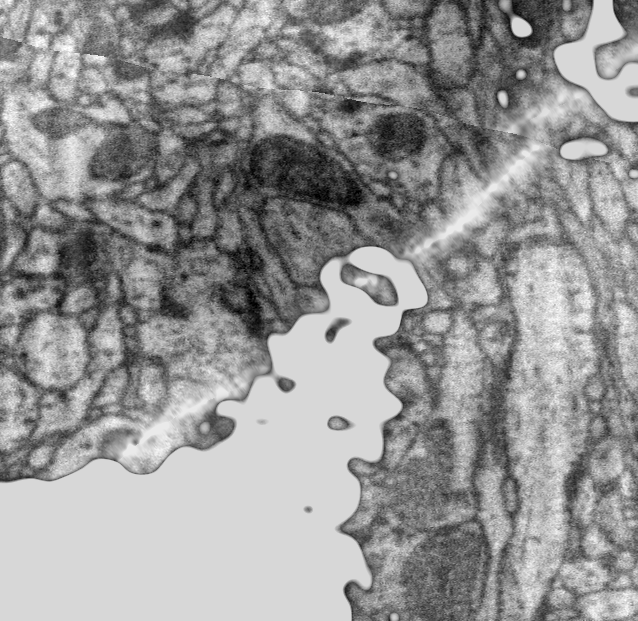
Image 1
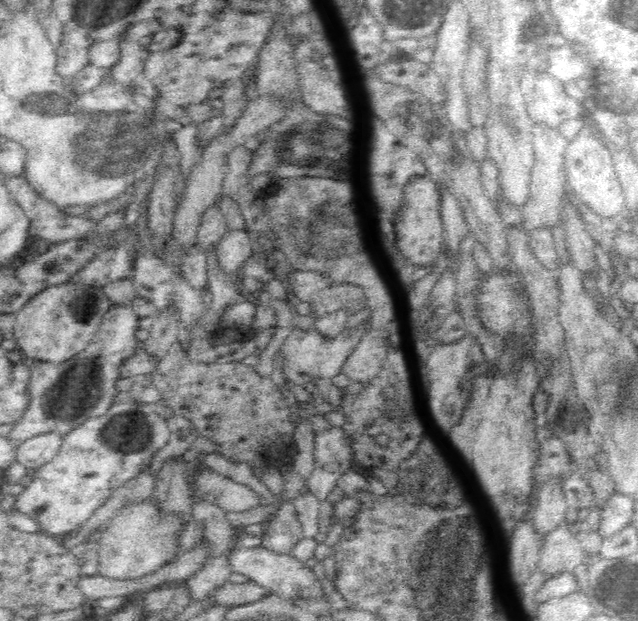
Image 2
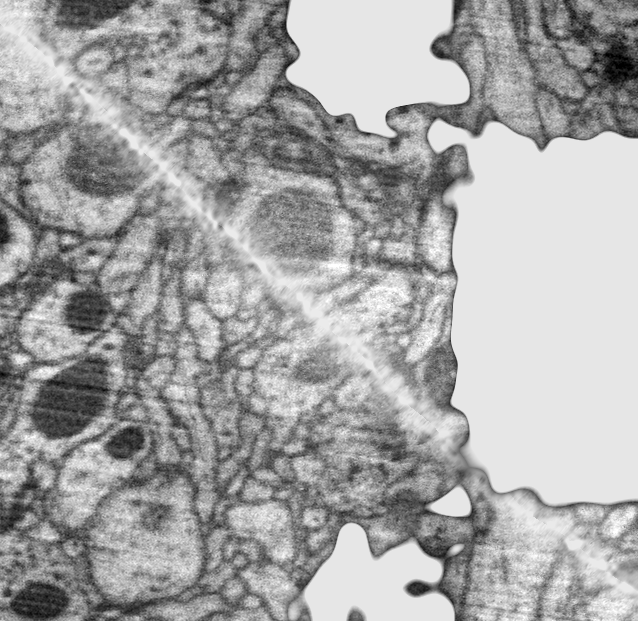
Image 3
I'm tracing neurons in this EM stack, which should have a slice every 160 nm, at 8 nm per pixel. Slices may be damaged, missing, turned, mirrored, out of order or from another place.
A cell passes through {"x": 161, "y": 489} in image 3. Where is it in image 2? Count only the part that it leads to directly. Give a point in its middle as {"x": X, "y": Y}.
{"x": 141, "y": 539}

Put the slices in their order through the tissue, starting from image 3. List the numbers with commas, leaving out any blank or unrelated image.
3, 2, 1

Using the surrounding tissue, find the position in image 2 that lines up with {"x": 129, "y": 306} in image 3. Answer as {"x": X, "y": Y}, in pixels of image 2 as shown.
{"x": 131, "y": 293}

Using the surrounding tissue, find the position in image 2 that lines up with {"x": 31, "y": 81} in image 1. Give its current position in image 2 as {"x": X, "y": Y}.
{"x": 28, "y": 69}

